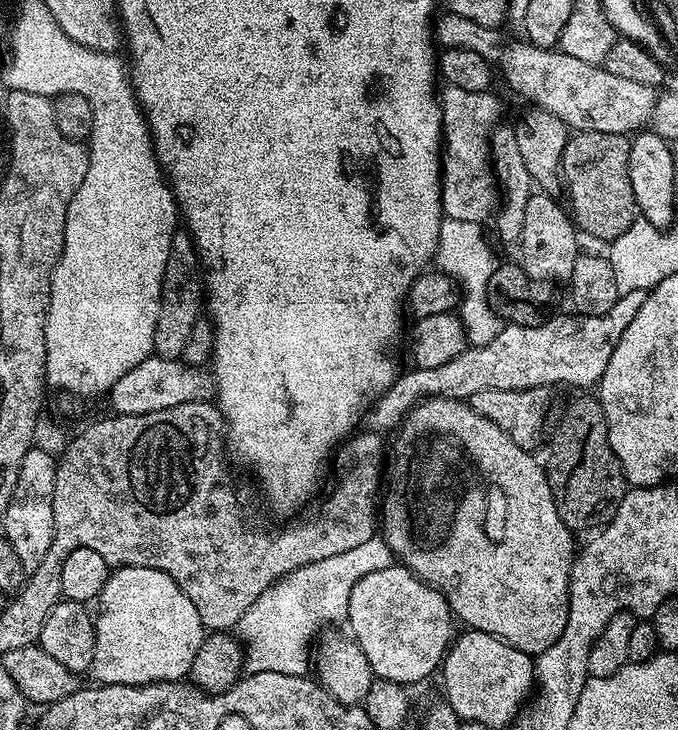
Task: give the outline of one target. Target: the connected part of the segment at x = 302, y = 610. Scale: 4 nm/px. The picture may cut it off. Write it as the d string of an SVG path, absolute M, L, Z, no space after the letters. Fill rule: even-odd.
M374 535L356 549L308 563L284 575L258 596L232 629L236 639L244 645L243 669L247 673L305 675L312 664L309 644L315 624L347 625L350 593L358 579L391 567L393 562L392 551L383 537Z

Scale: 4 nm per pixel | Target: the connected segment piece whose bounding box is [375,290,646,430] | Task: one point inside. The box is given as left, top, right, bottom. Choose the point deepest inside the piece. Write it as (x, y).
(575, 349)

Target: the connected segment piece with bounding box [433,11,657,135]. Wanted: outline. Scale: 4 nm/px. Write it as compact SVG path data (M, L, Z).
M445 11L433 23L435 43L445 48L473 50L490 62L498 62L509 88L563 121L573 131L629 135L653 117L657 93L655 89L630 78L615 77L603 65L573 58L559 49L536 47L527 40L514 42L501 48L498 54L498 38L501 31L484 27L470 18Z

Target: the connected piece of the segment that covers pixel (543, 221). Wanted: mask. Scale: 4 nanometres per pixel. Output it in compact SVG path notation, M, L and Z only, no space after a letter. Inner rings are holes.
M533 194L526 202L518 247L519 259L525 274L533 280L553 282L552 280L571 281L574 262L582 255L582 248L576 241L578 229L565 205L556 201L552 194Z

